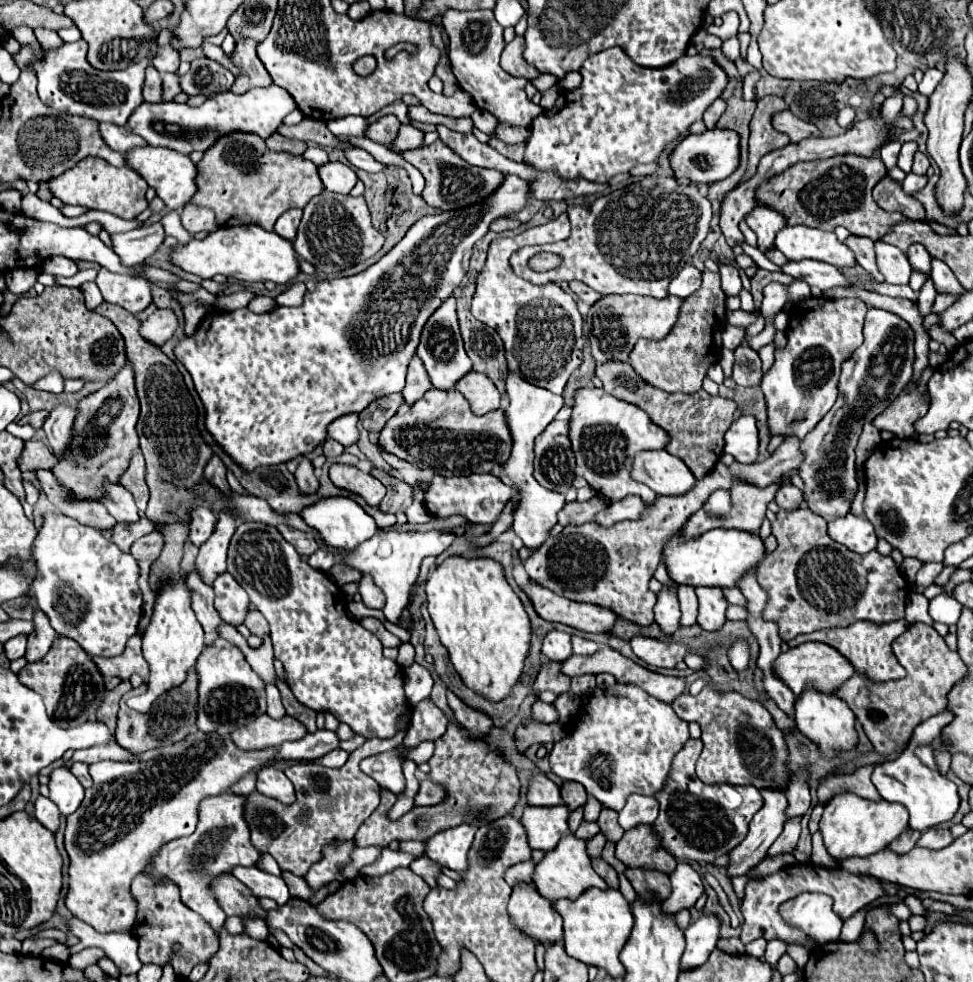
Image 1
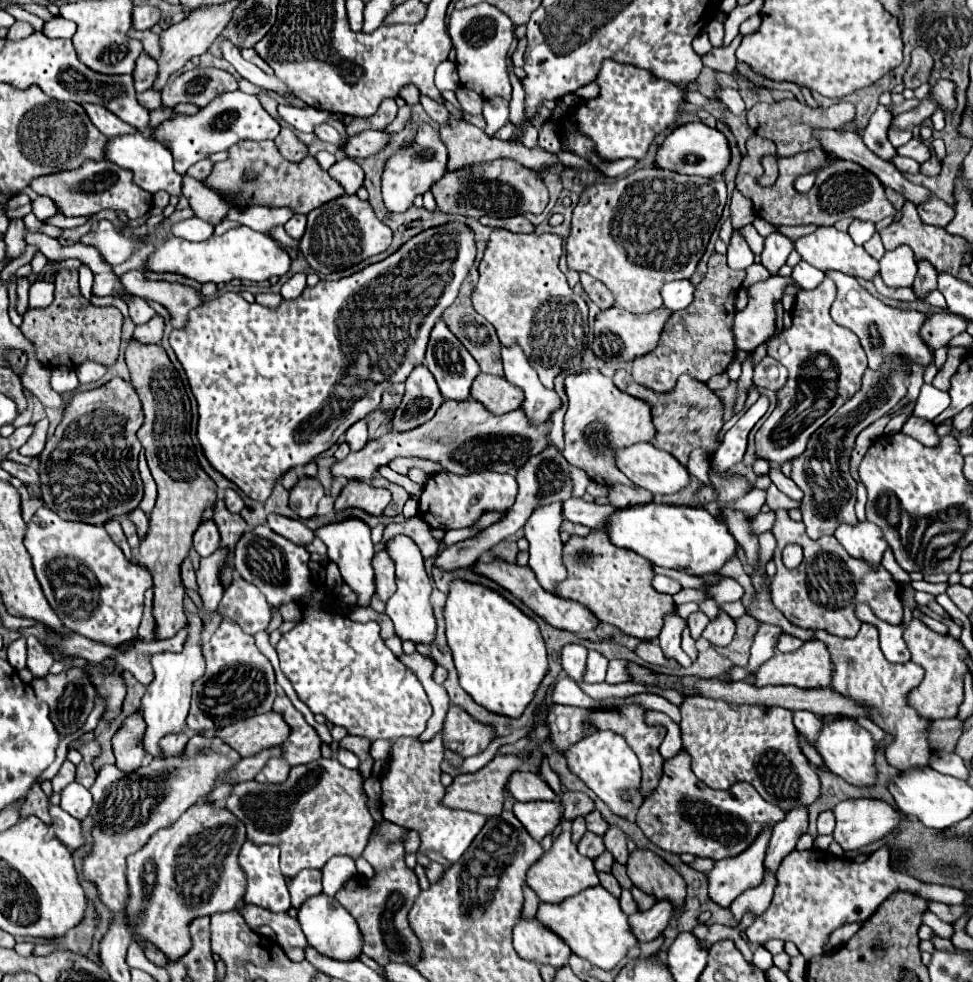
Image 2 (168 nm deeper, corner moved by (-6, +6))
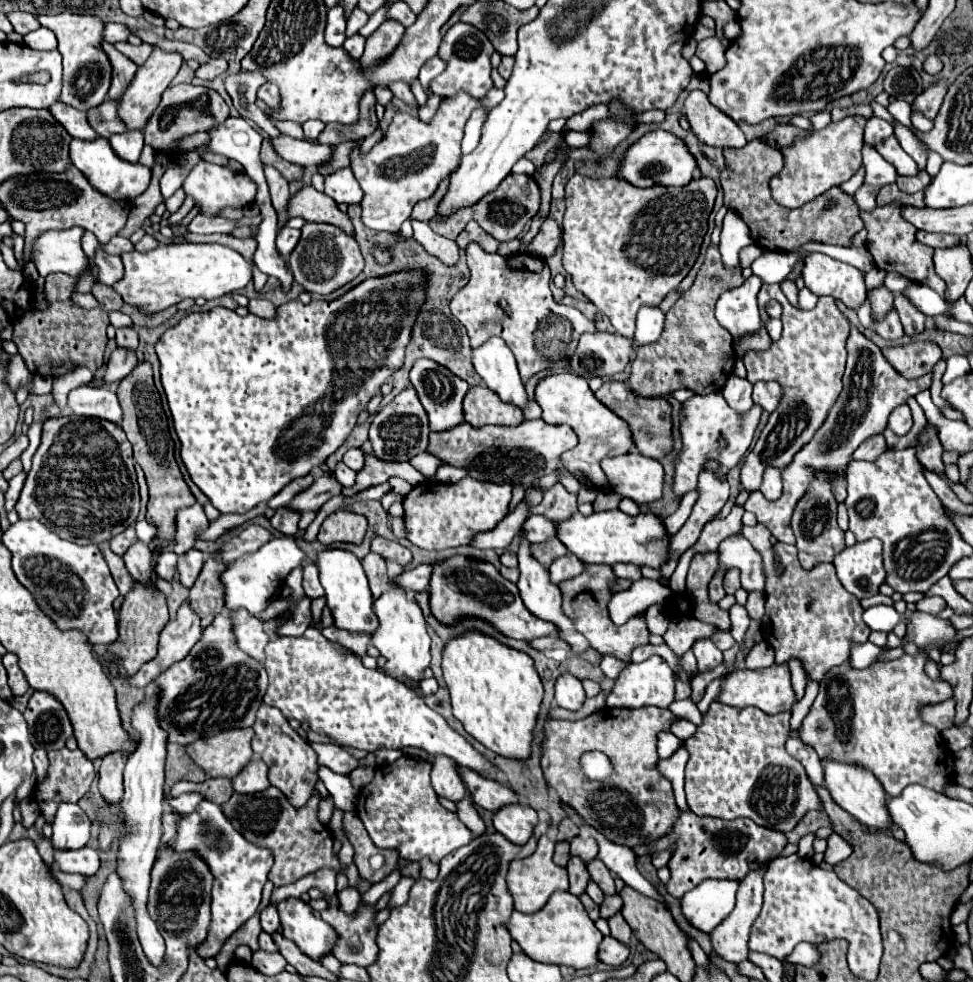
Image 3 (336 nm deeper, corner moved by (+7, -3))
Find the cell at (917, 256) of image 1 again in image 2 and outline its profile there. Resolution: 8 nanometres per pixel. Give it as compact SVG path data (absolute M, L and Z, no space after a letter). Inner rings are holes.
M921 262L919 272L915 276L915 282L913 282L913 292L915 292L917 300L923 300L935 288L937 288L937 272L935 272L935 268L929 262Z

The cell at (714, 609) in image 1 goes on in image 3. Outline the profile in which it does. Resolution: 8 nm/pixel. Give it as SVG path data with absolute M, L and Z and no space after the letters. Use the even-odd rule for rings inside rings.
M698 639L692 645L692 651L698 659L698 669L700 671L710 671L722 663L722 651L710 641L710 639Z

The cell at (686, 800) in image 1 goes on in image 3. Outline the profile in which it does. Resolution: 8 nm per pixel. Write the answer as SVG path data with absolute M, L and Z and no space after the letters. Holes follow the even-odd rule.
M690 809L678 811L678 813L680 815L676 817L672 831L666 833L664 837L658 837L648 843L650 853L674 847L672 857L668 861L668 869L672 873L672 879L666 887L668 887L668 893L678 899L686 891L694 889L700 881L710 879L710 877L714 877L714 879L742 879L742 877L746 877L746 873L754 865L774 859L788 843L784 833L756 825L748 817L738 817L738 819L726 821L726 819L718 819L718 817L700 817L700 815L692 813Z

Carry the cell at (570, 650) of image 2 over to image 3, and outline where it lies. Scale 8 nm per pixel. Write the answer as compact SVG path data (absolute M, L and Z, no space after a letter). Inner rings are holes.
M568 671L556 679L554 689L556 689L556 705L560 705L564 709L578 711L586 701L586 693L582 689L582 683Z

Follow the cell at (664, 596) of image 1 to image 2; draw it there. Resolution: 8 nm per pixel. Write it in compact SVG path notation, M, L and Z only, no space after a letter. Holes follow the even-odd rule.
M673 610L667 618L665 618L665 626L659 634L659 646L663 650L663 654L671 660L675 660L679 666L691 666L691 658L681 650L681 630L687 626L687 622L683 618L677 616L677 612Z

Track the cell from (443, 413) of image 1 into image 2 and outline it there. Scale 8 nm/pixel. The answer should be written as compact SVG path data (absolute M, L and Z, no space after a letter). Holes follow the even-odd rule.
M475 400L467 402L443 402L435 418L409 432L387 432L379 440L371 440L363 450L351 452L345 460L331 466L331 476L347 480L369 482L381 466L387 466L397 456L419 456L441 464L447 472L469 474L469 472L511 472L519 470L531 456L543 452L547 442L547 424L531 426L523 410L513 410L501 416L491 414L483 404Z

